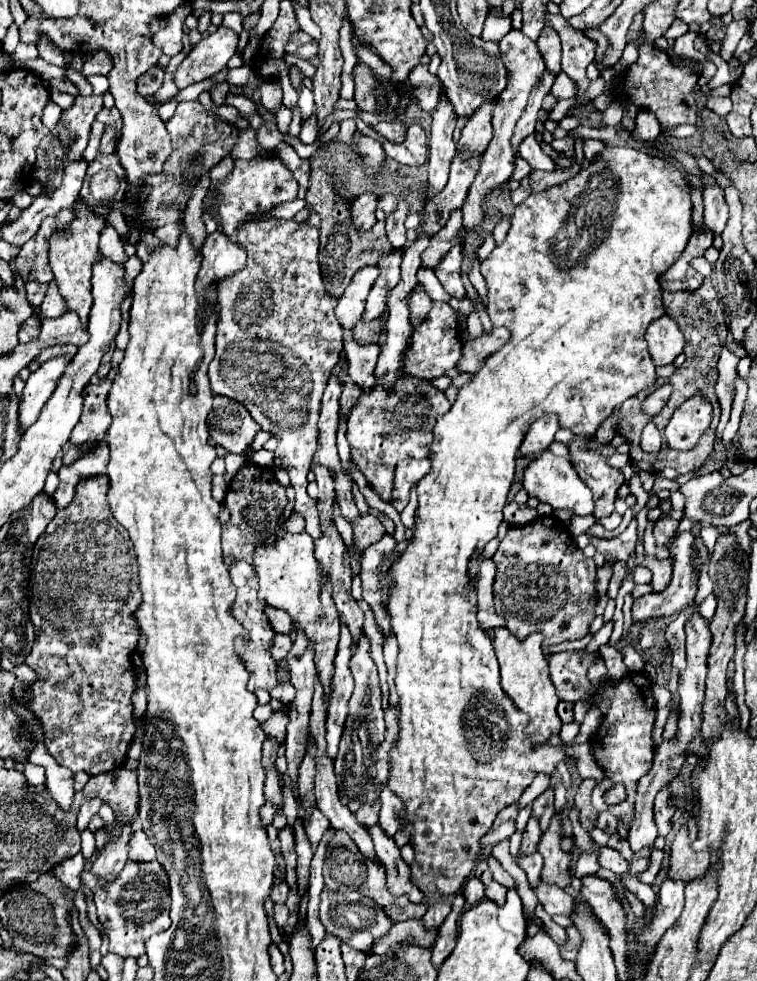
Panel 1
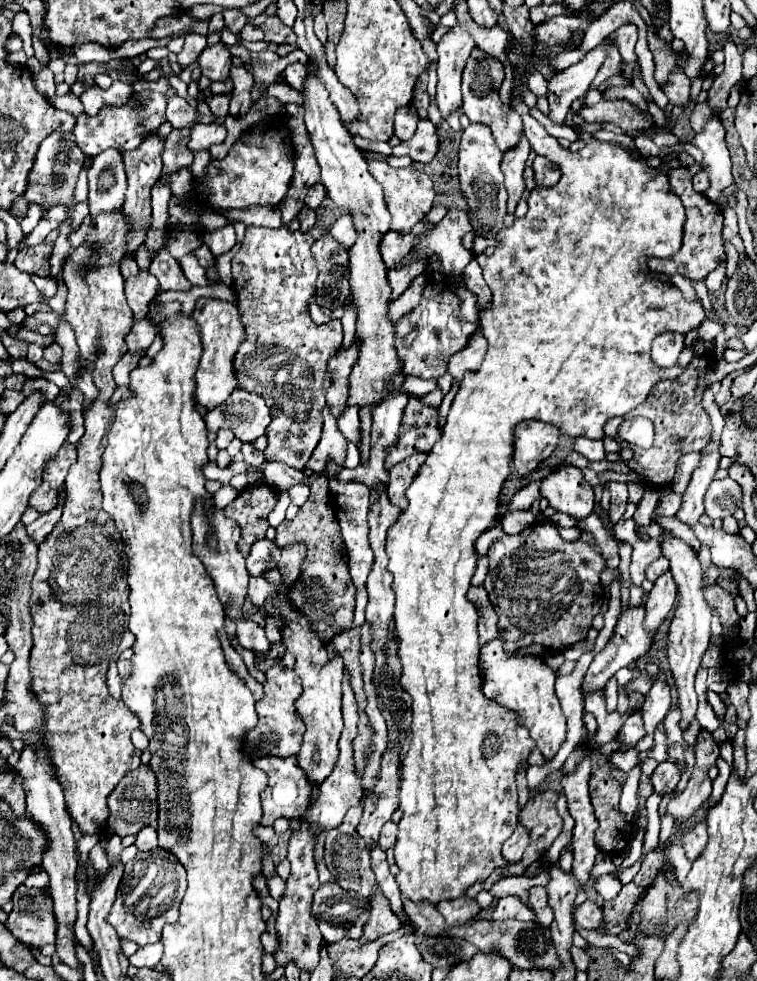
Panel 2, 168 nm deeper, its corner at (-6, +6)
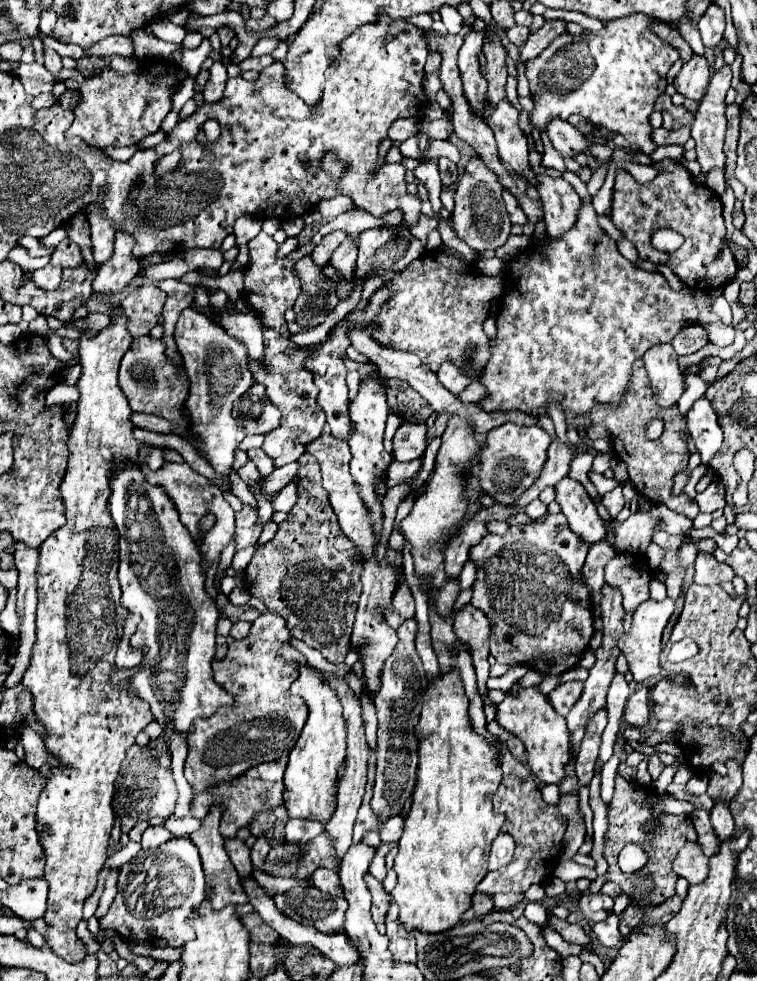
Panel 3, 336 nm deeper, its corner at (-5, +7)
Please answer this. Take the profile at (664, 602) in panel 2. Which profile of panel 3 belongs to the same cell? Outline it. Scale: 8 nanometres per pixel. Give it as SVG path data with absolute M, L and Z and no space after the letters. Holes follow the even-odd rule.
M665 598L661 602L655 600L647 600L643 604L639 604L639 608L633 612L633 626L629 632L621 634L615 640L615 646L621 650L621 654L625 654L627 664L629 664L629 672L633 674L635 682L645 682L649 678L655 678L661 674L661 666L659 666L659 652L661 652L661 634L663 628L667 626L671 614L675 610L675 602L671 598Z

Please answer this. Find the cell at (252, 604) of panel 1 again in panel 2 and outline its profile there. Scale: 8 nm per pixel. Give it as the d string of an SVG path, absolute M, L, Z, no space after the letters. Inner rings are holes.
M202 503L196 505L194 513L192 513L192 529L194 529L194 553L196 557L204 563L208 575L212 577L214 585L216 585L216 591L218 591L218 597L220 601L228 603L230 599L230 607L228 607L228 613L226 617L230 621L242 621L244 619L244 613L242 613L242 605L244 605L244 599L246 599L246 587L248 587L248 571L244 569L244 561L246 557L240 553L238 549L238 541L240 541L240 527L230 521L228 517L224 517L224 513L220 509L216 509L214 513L214 533L218 537L218 551L214 549L208 549L206 547L206 537L208 537L208 523L206 523L206 515L202 511Z

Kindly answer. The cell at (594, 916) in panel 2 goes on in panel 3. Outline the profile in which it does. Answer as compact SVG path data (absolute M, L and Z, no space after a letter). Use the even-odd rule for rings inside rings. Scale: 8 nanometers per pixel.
M611 914L607 920L599 922L593 926L593 932L595 936L599 938L599 942L607 948L615 948L621 944L623 936L619 934L619 918L615 914Z

